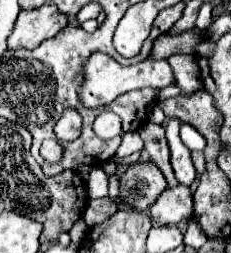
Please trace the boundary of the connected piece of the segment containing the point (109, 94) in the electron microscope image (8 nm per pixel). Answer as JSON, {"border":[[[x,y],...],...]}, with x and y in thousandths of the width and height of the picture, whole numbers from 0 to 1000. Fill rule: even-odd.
{"border":[[[411,206],[411,213],[394,213],[394,229],[377,237],[377,261],[368,261],[368,324],[359,324],[359,348],[351,348],[351,403],[377,427],[429,427],[429,419],[481,411],[532,364],[602,356],[602,348],[636,348],[636,340],[714,348],[714,340],[740,340],[740,332],[758,332],[758,292],[749,292],[723,237],[636,229],[602,253],[576,253],[576,261],[524,261],[481,221]]]}

